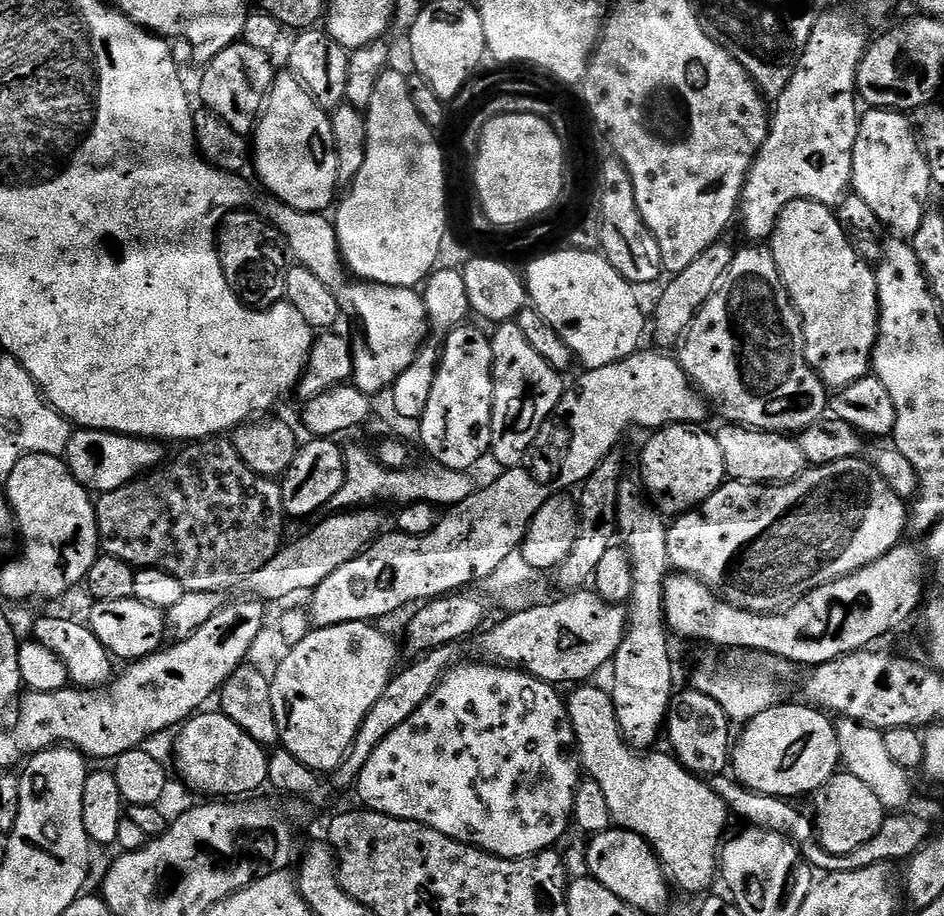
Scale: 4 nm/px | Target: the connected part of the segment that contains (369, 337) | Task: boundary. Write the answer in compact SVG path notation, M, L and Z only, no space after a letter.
M285 207L283 211L283 235L292 236L291 259L299 267L310 270L310 274L315 274L332 291L341 313L347 319L349 316L356 327L356 337L353 335L350 340L355 387L369 394L377 394L383 388L384 391L391 389L399 375L414 362L416 352L429 335L423 295L416 288L391 288L385 284L369 284L350 278L344 258L340 254L336 233L330 230L329 217L327 220L327 215L309 212L306 216L308 224L300 228L301 213L289 207Z

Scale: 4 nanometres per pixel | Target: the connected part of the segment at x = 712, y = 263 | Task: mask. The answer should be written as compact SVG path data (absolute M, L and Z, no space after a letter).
M717 242L712 244L702 254L698 254L698 258L694 258L694 262L690 262L690 266L686 266L686 270L675 273L671 277L672 280L664 288L664 293L660 296L660 301L656 304L656 340L661 349L668 350L673 346L681 343L682 337L687 332L692 319L698 314L698 310L706 302L706 298L710 298L710 294L714 294L714 290L718 286L718 282L722 282L722 274L726 274L726 270L730 266L730 262L736 256L737 249L731 248L725 242Z

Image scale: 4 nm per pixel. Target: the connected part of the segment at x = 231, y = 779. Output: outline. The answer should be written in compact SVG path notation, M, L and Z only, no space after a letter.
M219 710L201 711L184 721L176 736L176 764L180 767L180 776L196 792L205 792L208 798L244 798L247 792L256 792L268 784L269 753L242 730L242 726L230 722Z

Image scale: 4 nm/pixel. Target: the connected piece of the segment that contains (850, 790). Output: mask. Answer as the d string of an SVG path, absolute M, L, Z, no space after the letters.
M843 770L837 771L817 790L814 800L816 839L830 854L850 854L850 850L858 850L858 846L870 842L870 838L878 834L886 815L882 802L878 802L878 794L859 778L854 778L854 774Z

